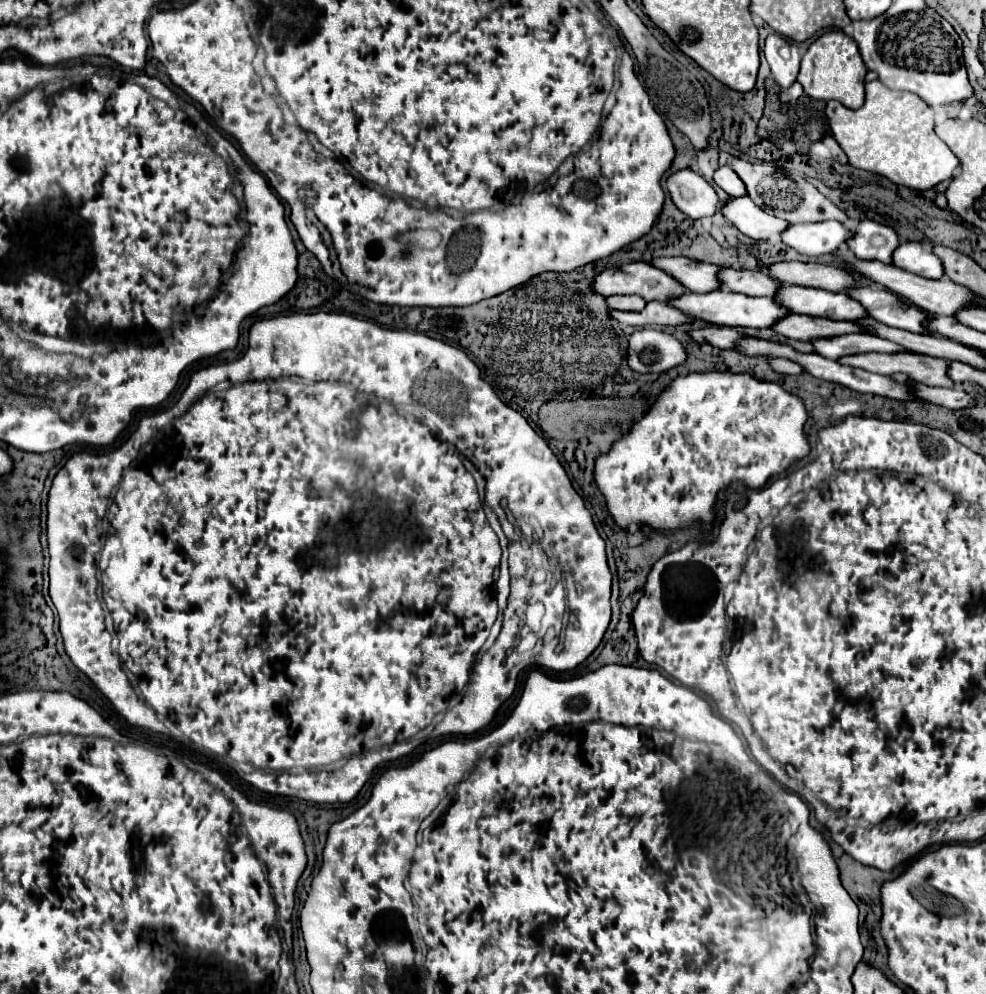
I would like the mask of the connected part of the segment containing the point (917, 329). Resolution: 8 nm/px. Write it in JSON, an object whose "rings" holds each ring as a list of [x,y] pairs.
{"rings":[[[853,287],[847,295],[867,309],[869,317],[889,327],[899,327],[911,333],[927,333],[923,329],[923,321],[929,317],[927,313],[919,311],[917,307],[909,305],[895,293],[887,289],[871,289],[871,287]]]}

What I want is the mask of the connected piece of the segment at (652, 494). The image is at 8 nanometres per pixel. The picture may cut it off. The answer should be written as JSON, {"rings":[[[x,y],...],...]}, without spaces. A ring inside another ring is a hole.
{"rings":[[[689,373],[689,375],[681,375],[681,377],[673,379],[667,385],[665,391],[659,393],[655,403],[651,405],[651,409],[637,423],[633,423],[631,429],[621,439],[617,439],[605,455],[599,455],[595,459],[593,479],[595,479],[599,491],[605,497],[605,503],[607,503],[607,509],[609,509],[611,517],[625,531],[629,531],[631,525],[639,525],[639,527],[649,525],[651,529],[655,529],[659,533],[669,533],[669,531],[677,531],[677,529],[685,529],[685,527],[701,527],[701,529],[709,531],[713,527],[715,517],[717,517],[719,493],[723,489],[729,489],[735,483],[741,483],[747,489],[759,489],[767,483],[767,479],[787,471],[793,463],[797,463],[799,459],[809,455],[811,447],[809,447],[809,441],[805,437],[805,431],[803,431],[805,421],[807,421],[807,411],[805,411],[803,401],[797,395],[785,391],[779,383],[759,381],[759,379],[751,377],[749,373],[743,373],[743,375],[741,373],[739,375],[737,373]]]}

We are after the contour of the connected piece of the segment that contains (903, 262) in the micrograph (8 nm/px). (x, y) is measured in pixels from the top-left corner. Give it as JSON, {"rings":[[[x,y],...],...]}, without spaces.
{"rings":[[[903,241],[895,249],[893,265],[901,267],[909,273],[921,275],[925,279],[941,279],[943,277],[943,265],[933,255],[933,251],[927,251],[921,243],[915,243],[915,241]]]}

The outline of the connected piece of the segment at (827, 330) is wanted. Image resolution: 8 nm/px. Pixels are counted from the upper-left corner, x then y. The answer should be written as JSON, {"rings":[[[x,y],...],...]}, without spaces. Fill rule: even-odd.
{"rings":[[[791,313],[791,317],[783,317],[783,321],[779,321],[779,325],[775,325],[773,331],[799,341],[835,337],[843,333],[861,333],[861,329],[851,321],[831,321],[823,317],[809,317],[809,315],[797,315],[797,313]]]}

